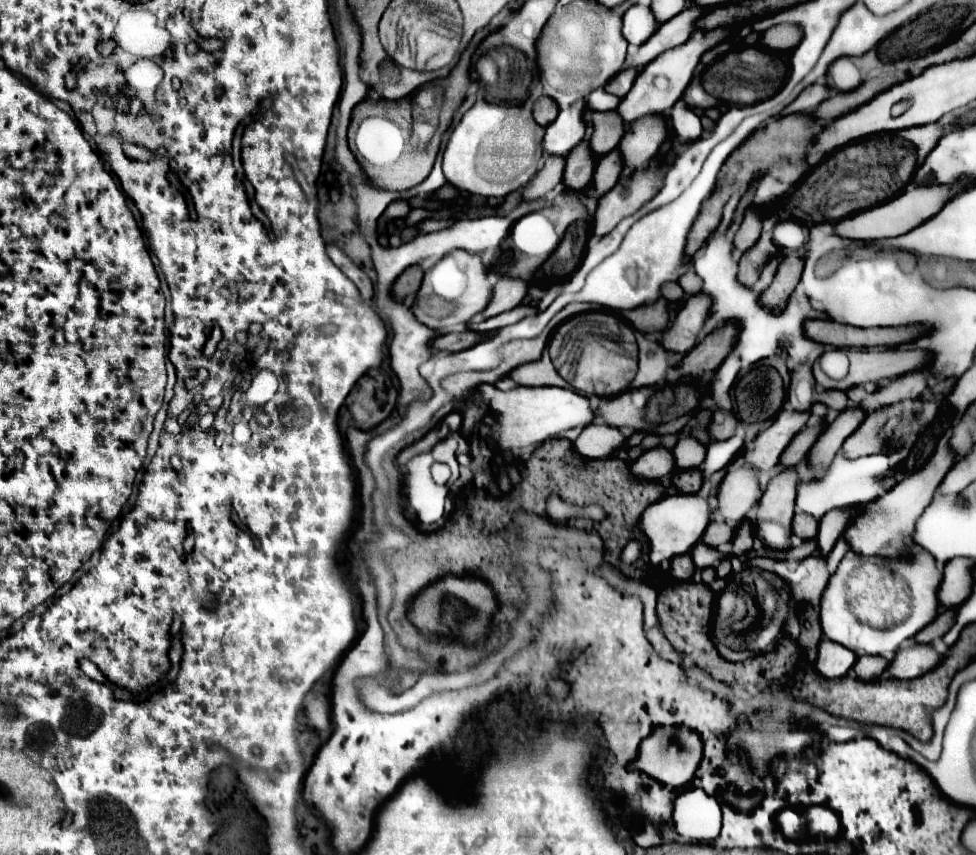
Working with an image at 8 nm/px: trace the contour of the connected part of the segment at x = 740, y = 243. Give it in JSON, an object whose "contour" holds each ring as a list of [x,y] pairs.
{"contour":[[[750,209],[746,213],[740,229],[734,235],[734,249],[740,253],[748,251],[758,241],[760,231],[762,231],[762,217],[760,217],[758,209]]]}

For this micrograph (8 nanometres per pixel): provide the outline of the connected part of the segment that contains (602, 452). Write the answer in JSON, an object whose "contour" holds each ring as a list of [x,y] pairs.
{"contour":[[[594,425],[582,429],[582,433],[572,441],[574,451],[584,459],[602,459],[624,443],[624,433],[608,425]]]}

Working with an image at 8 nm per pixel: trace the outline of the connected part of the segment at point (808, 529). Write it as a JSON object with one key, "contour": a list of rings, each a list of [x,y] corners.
{"contour":[[[798,513],[792,521],[794,525],[794,535],[800,537],[802,541],[810,541],[810,539],[816,539],[816,533],[818,533],[818,521],[814,517],[808,517],[804,513]]]}

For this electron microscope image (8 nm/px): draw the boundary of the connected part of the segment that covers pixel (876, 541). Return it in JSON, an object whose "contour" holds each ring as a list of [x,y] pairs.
{"contour":[[[944,447],[928,461],[928,465],[924,469],[904,477],[890,491],[886,491],[872,503],[863,504],[866,515],[852,521],[842,535],[842,539],[848,543],[850,551],[854,551],[858,555],[868,555],[868,557],[870,555],[896,557],[896,555],[904,553],[904,541],[912,537],[916,519],[922,515],[922,511],[928,507],[928,503],[932,503],[936,487],[940,485],[940,481],[944,479],[944,475],[948,473],[948,469],[952,465],[954,465],[954,453],[950,447]]]}

